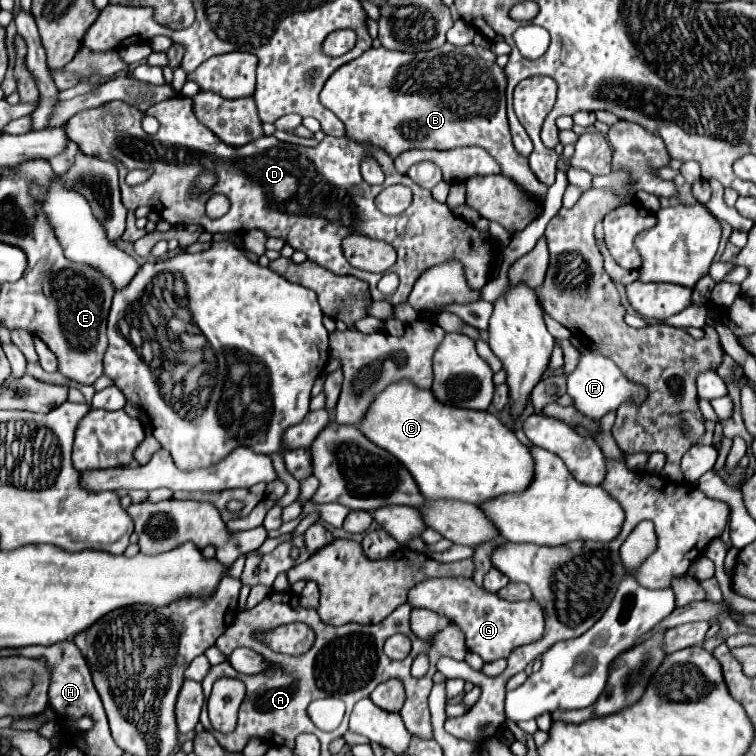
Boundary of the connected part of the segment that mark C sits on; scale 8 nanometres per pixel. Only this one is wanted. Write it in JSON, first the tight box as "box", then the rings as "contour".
{"box":[358,379,532,505],"contour":[[[408,379],[380,391],[358,429],[410,471],[424,499],[456,499],[480,505],[490,497],[518,493],[532,477],[528,449],[496,415],[444,405],[432,391],[416,387]]]}

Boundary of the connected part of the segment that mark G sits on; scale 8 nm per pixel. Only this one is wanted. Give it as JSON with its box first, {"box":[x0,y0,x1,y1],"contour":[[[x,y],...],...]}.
{"box":[408,577,544,663],"contour":[[[432,577],[412,587],[408,593],[412,607],[430,609],[458,625],[466,637],[468,651],[480,655],[484,663],[506,659],[512,649],[540,641],[544,637],[544,613],[534,599],[506,601],[474,583],[472,577]]]}

